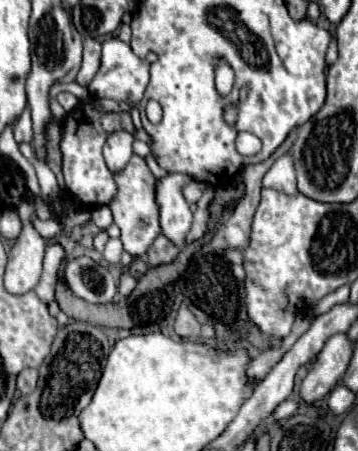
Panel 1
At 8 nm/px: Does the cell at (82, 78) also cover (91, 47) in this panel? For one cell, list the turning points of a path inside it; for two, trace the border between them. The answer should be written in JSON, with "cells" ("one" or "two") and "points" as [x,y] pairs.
{"cells":"one","points":[[93,62]]}

